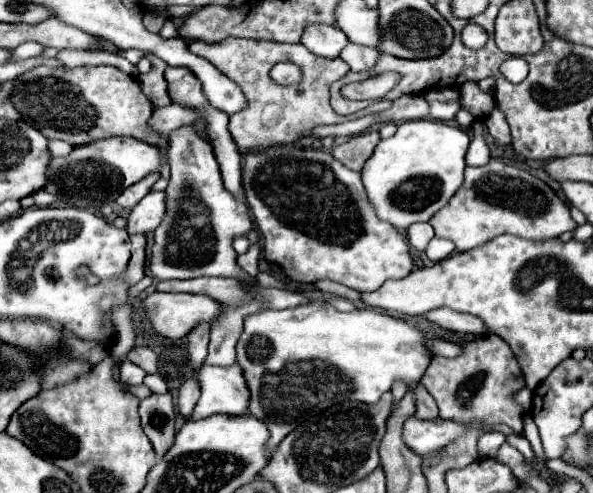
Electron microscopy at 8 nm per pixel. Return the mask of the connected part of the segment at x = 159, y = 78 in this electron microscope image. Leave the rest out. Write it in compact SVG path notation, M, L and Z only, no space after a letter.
M145 55L145 57L151 61L151 71L147 75L139 75L143 95L147 95L147 99L151 99L155 109L167 107L171 103L171 99L167 95L167 81L163 79L163 71L165 71L167 63L157 59L155 55Z

